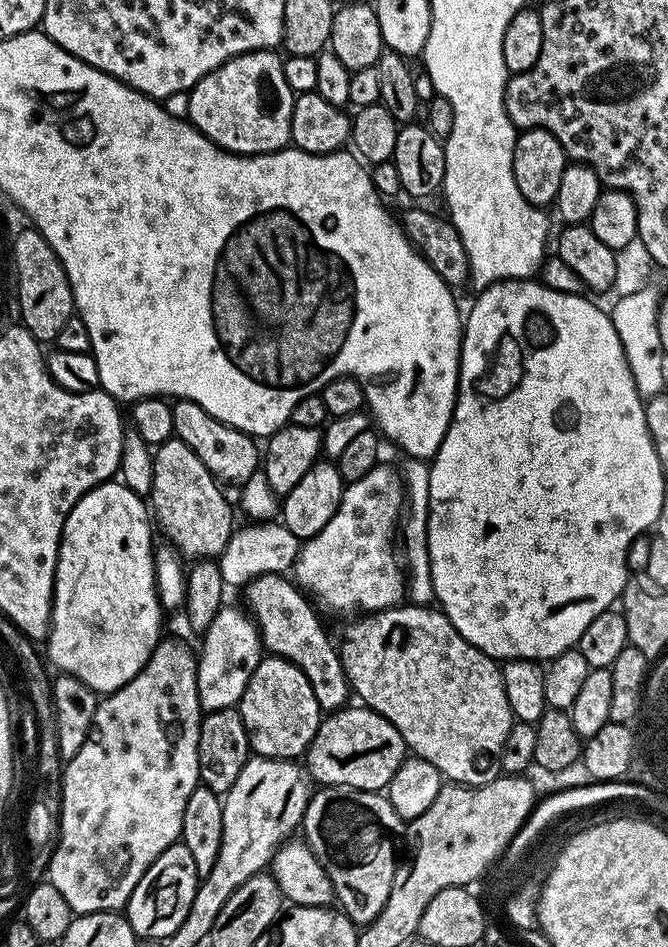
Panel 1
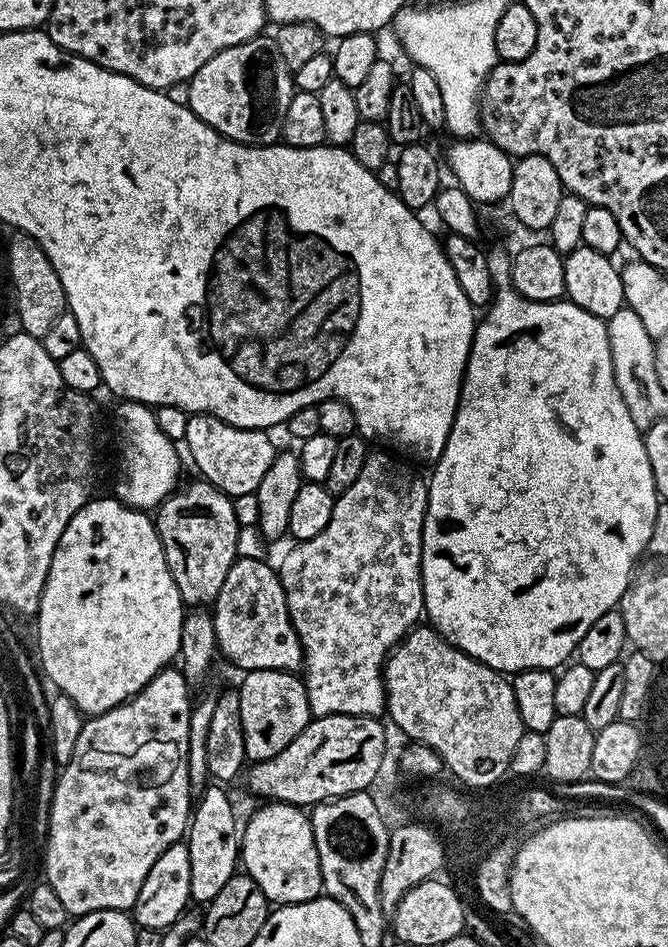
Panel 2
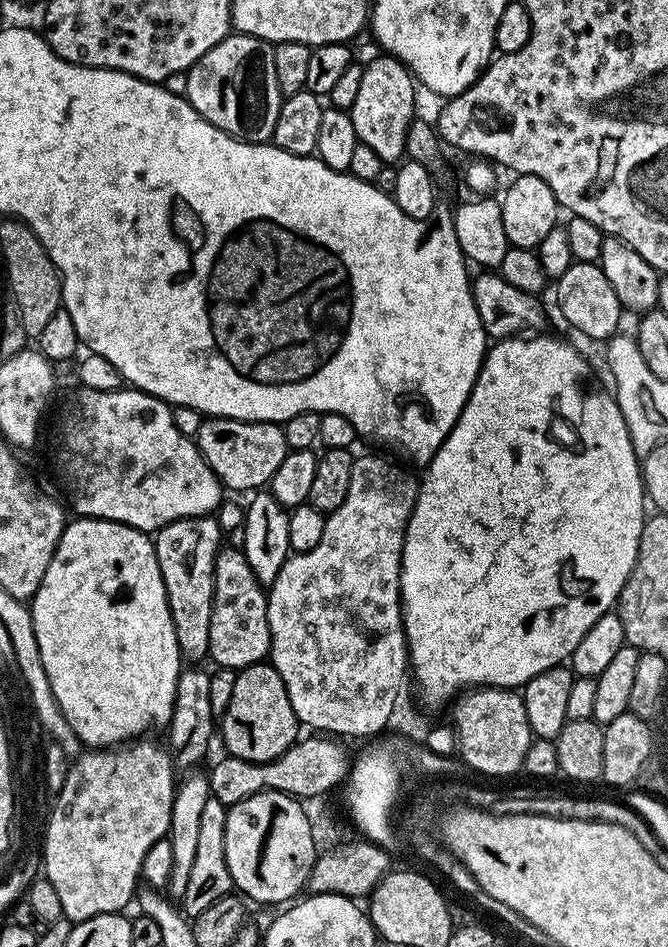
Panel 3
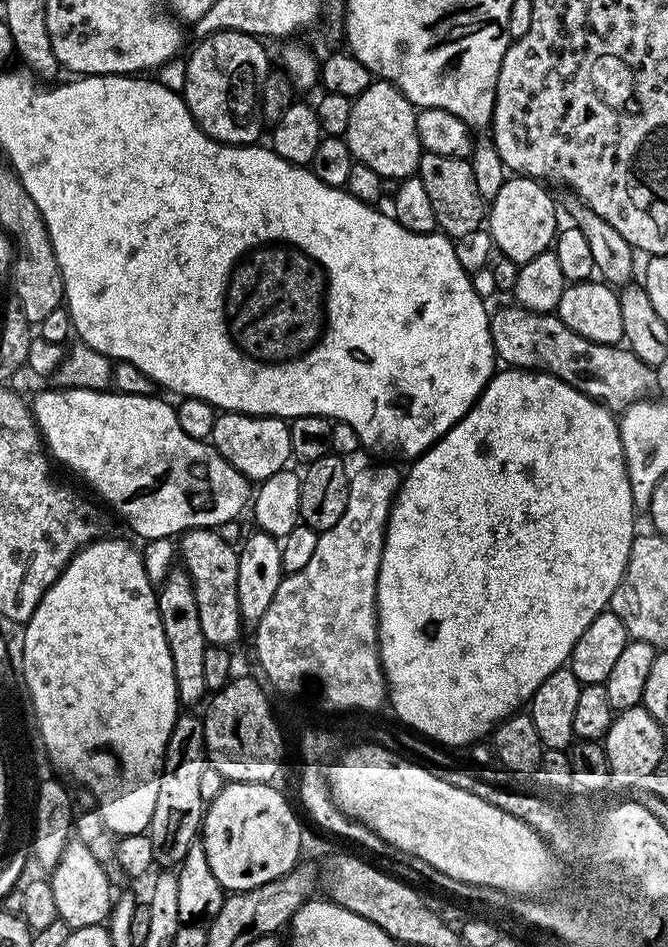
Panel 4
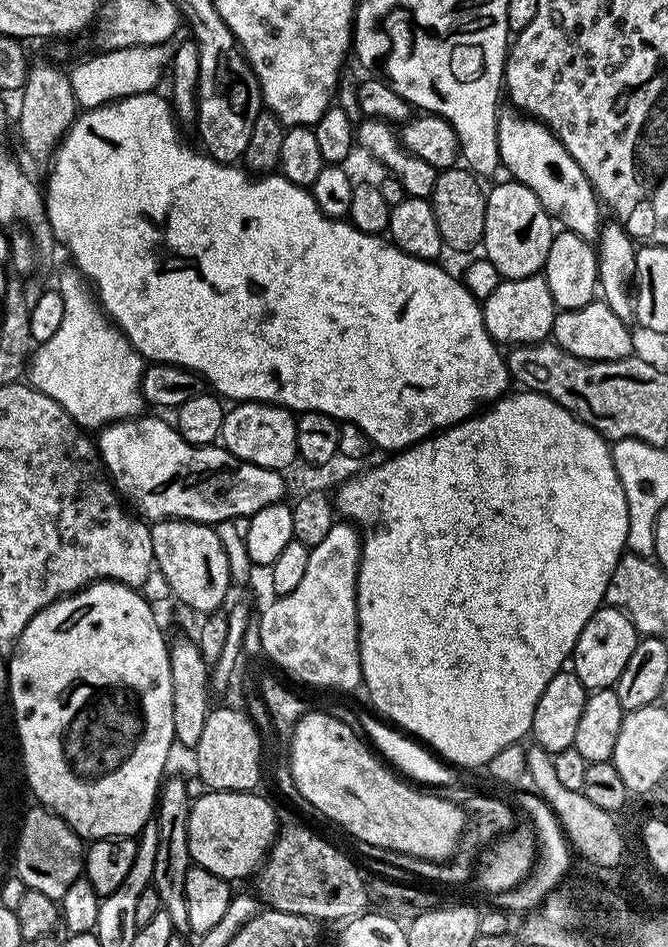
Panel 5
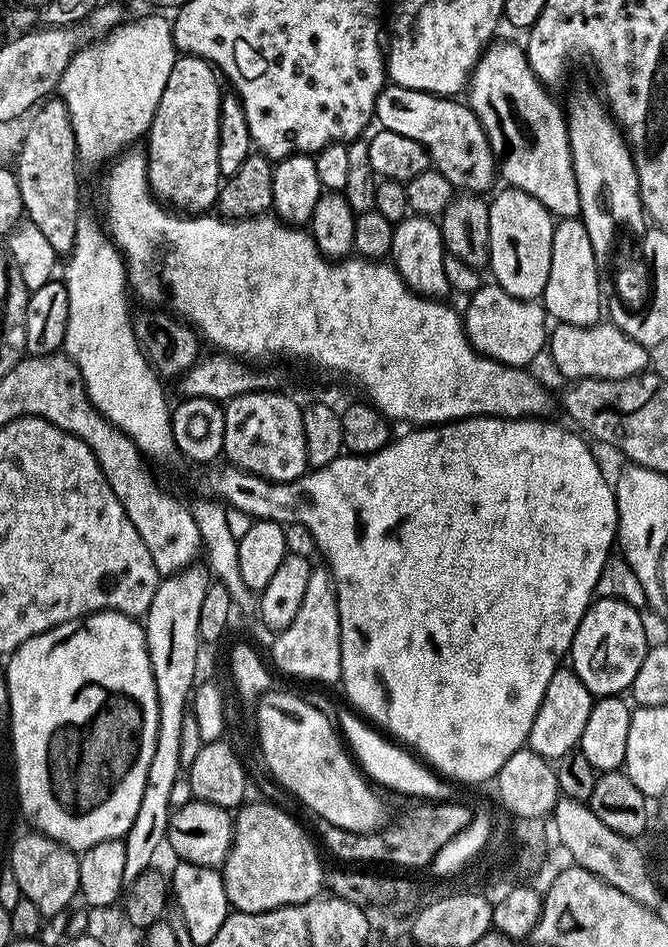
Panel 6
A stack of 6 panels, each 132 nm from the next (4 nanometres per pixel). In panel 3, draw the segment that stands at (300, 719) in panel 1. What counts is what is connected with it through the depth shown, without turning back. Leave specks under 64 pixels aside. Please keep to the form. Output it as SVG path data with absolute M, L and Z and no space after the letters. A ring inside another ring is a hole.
M271 662L252 664L236 672L230 706L226 706L218 720L218 736L228 747L227 755L250 763L270 763L297 742L296 728L298 721L294 706L290 706L286 686L282 678L278 678L278 670L274 670Z

